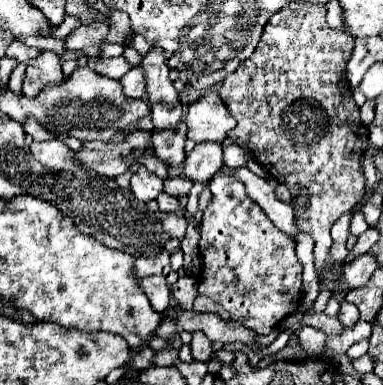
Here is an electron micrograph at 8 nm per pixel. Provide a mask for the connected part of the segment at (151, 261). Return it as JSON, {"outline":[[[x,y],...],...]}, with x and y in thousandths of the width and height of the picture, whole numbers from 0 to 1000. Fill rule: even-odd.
{"outline":[[[423,649],[407,665],[366,665],[350,681],[350,712],[366,717],[397,717],[397,712],[418,712],[433,722],[439,738],[454,738],[465,727],[465,712],[444,696],[444,655]]]}

